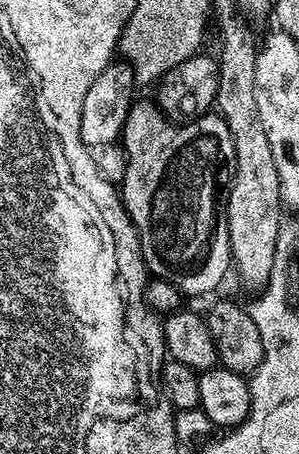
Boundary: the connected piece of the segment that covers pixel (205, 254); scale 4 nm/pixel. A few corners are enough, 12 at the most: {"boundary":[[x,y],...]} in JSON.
{"boundary":[[125,120],[119,197],[153,277],[211,292],[231,269],[227,123]]}

